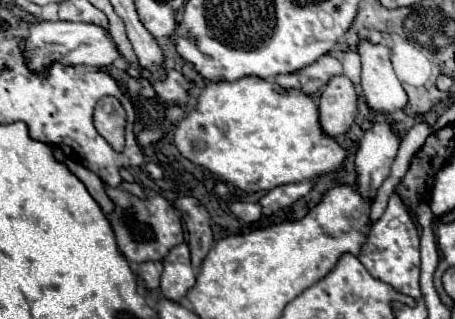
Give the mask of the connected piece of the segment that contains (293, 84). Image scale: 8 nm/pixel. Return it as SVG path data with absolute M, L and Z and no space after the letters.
M324 54L318 62L314 62L312 66L306 66L304 70L296 72L296 74L284 74L284 76L276 76L274 82L278 86L282 86L284 90L300 90L308 96L314 96L318 92L324 90L324 86L328 84L330 78L342 74L342 64L338 58Z

